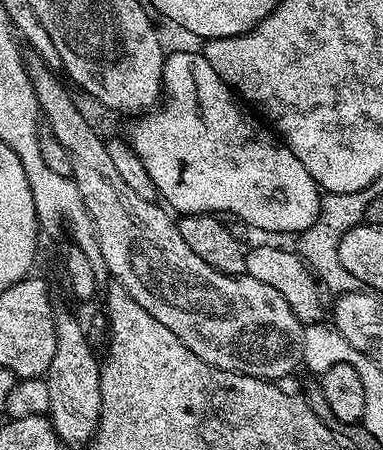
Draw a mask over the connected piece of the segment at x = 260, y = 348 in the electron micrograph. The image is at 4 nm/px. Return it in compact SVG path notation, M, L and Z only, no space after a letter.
M36 56L28 57L26 64L46 129L57 136L73 164L70 177L74 178L95 225L108 275L121 283L145 312L165 324L189 352L210 366L268 380L283 380L279 378L293 373L295 365L298 367L303 361L305 326L293 316L293 308L285 304L285 296L277 288L261 284L261 280L222 274L205 264L185 244L176 219L162 205L143 200L125 184L109 156L104 136L79 111L74 96L67 91L68 83Z

